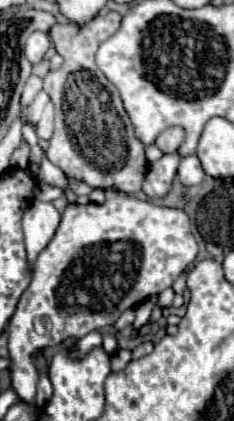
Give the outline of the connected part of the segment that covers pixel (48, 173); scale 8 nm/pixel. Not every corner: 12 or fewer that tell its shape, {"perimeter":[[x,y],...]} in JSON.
{"perimeter":[[45,156],[40,164],[39,183],[68,190],[63,171]]}

